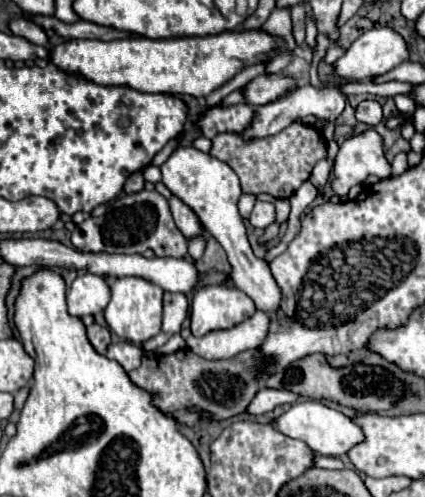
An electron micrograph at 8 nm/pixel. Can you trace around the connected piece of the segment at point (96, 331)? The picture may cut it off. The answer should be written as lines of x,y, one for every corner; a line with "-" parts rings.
91,324
87,328
87,334
89,334
89,340
93,344
93,348
99,352
99,354
107,354
107,346
111,342
111,334
109,334
109,328
103,328
99,324

